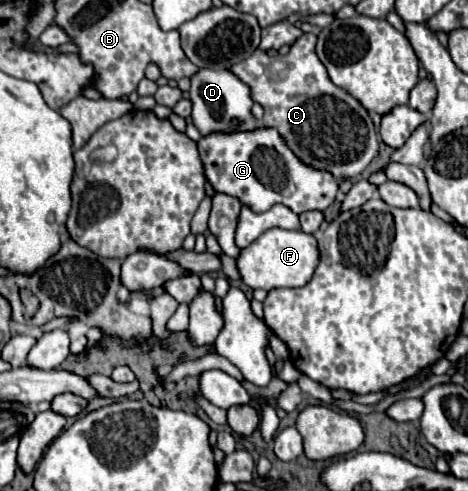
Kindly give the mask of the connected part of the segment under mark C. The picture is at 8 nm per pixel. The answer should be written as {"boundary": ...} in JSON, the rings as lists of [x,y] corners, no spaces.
{"boundary":[[[306,33],[286,55],[270,57],[256,49],[248,59],[232,65],[230,71],[250,87],[252,99],[264,107],[260,125],[276,127],[304,163],[330,171],[336,179],[352,179],[378,153],[376,127],[368,111],[348,91],[330,81],[314,47],[316,35]]]}

